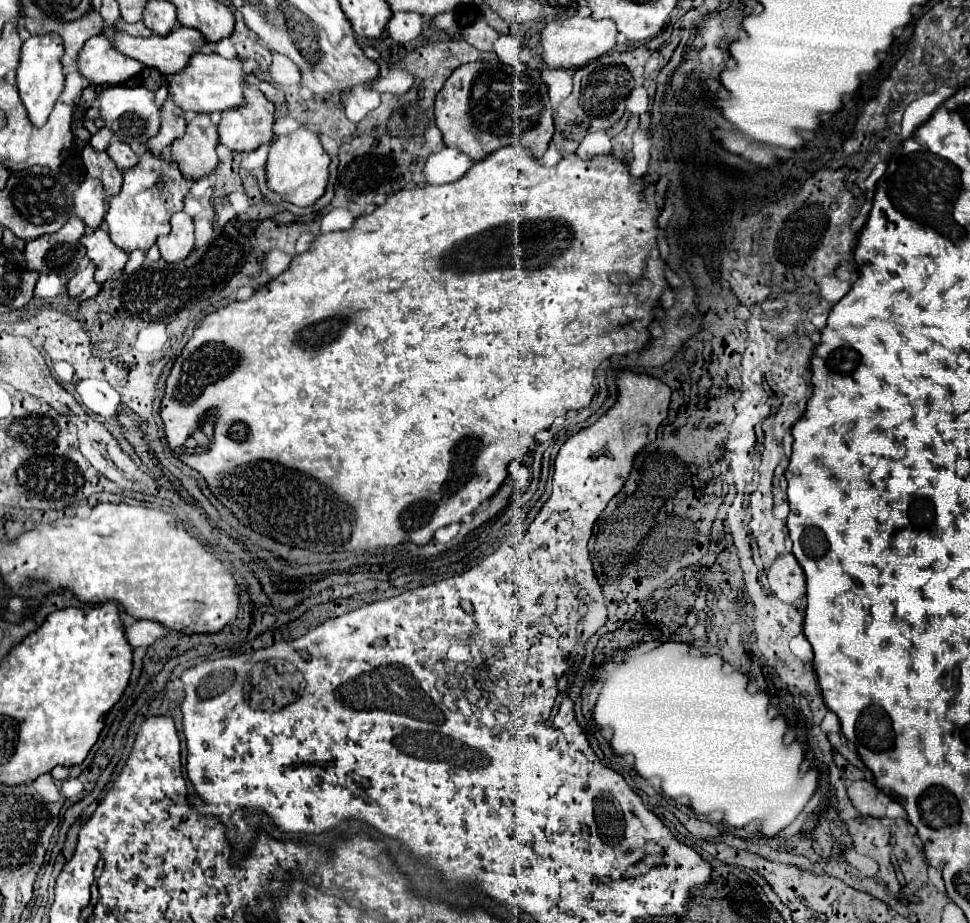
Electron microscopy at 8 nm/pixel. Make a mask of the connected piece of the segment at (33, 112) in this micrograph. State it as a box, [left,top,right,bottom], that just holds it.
[18,33,64,127]

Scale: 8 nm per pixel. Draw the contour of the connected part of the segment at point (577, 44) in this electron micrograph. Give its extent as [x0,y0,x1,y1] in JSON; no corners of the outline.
[542,17,618,69]

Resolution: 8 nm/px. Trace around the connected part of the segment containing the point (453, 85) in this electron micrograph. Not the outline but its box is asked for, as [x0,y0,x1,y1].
[434,59,554,161]

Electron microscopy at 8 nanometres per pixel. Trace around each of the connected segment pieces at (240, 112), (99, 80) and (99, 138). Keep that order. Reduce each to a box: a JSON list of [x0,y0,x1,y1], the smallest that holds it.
[[218,89,274,151],[78,33,142,85],[90,127,112,151]]

